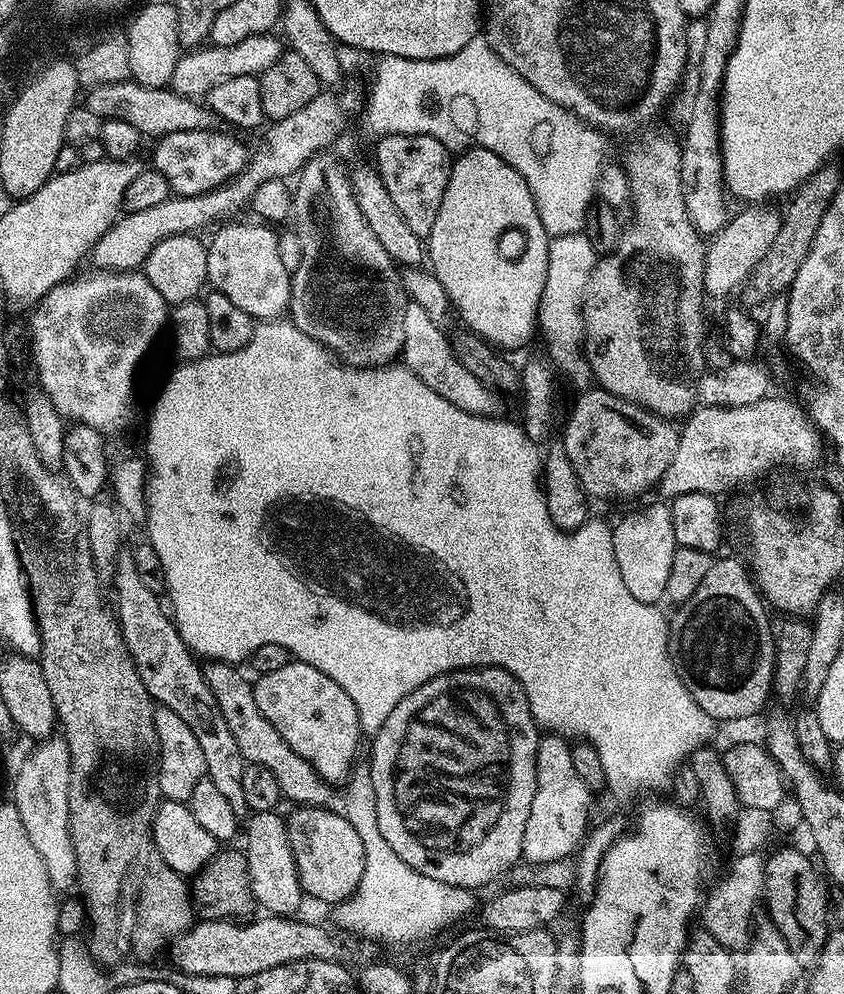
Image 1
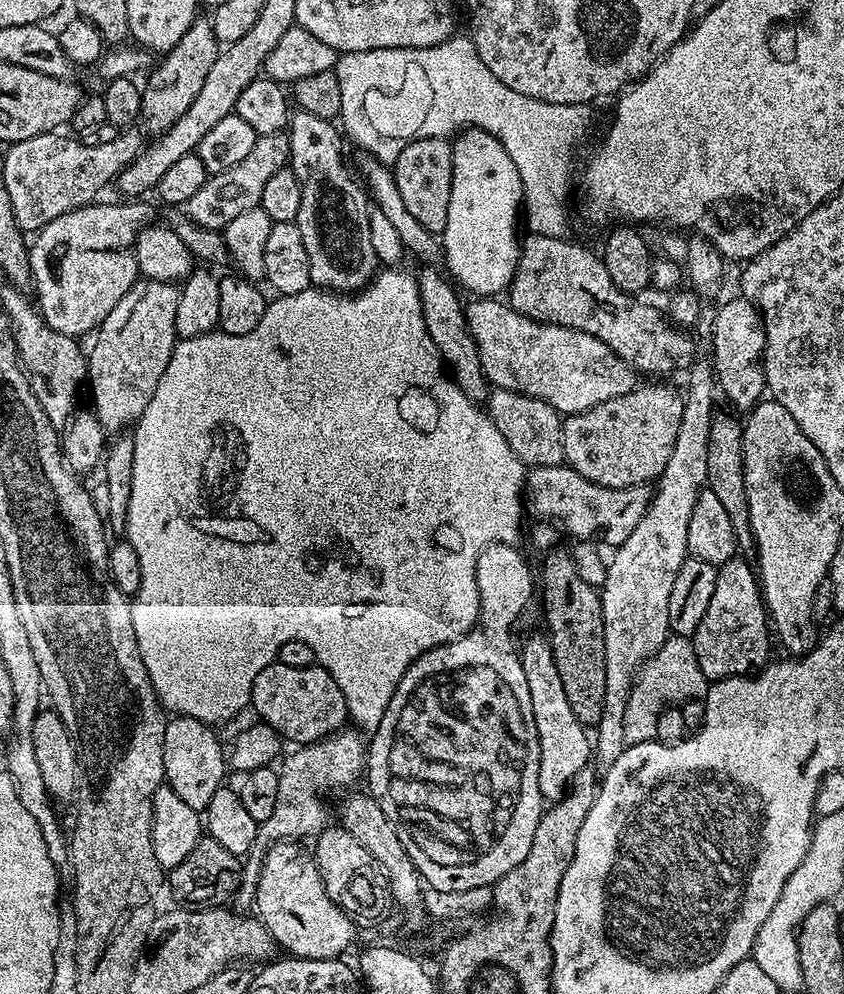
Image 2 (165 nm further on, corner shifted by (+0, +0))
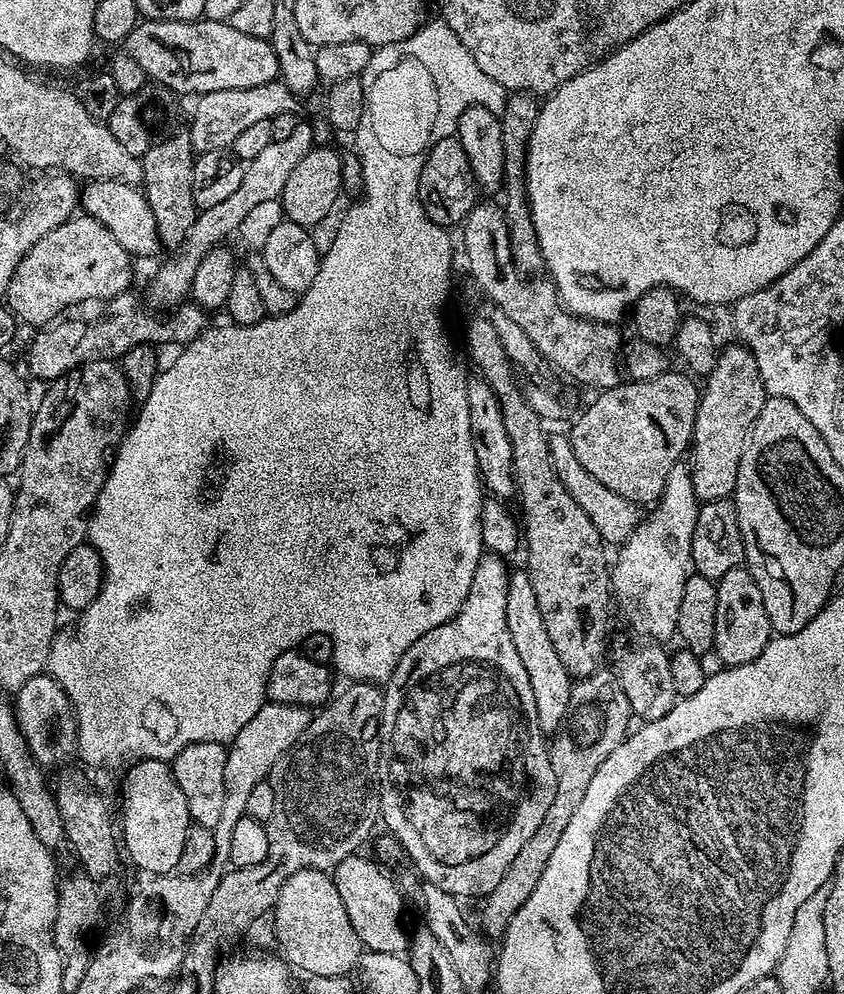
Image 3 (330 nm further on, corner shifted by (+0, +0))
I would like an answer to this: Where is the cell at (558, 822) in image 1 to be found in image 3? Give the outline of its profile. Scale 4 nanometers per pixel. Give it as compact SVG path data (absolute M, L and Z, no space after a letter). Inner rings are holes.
M513 571L508 577L506 626L510 626L510 639L514 642L514 650L518 650L518 658L522 658L526 678L530 678L530 690L534 690L534 710L538 710L540 728L546 734L555 734L559 732L568 713L570 690L574 680L568 675L566 666L562 666L561 660L558 659L554 642L550 642L550 633L542 623L538 598L534 598L534 586L530 586L527 571Z

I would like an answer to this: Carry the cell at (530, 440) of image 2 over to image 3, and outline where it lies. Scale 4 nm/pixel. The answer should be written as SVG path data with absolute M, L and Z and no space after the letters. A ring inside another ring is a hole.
M549 435L548 449L552 465L562 486L566 486L570 498L574 498L574 502L578 502L578 506L582 506L582 510L586 510L586 518L590 518L590 522L594 522L605 545L619 546L625 540L630 539L632 531L642 519L642 512L638 505L622 498L622 494L614 494L614 490L609 490L607 486L602 486L602 482L598 482L598 478L594 478L594 474L590 474L590 470L586 470L586 466L582 466L582 462L578 462L577 456L574 455L574 446L568 440L567 435Z

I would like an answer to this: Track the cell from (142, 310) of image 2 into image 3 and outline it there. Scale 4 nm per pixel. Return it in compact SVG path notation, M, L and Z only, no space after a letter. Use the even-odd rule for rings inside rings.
M298 122L294 130L286 138L270 142L270 146L265 146L258 154L258 158L247 161L244 164L242 183L238 190L230 194L230 198L225 198L218 202L218 206L199 209L196 213L194 226L186 234L186 238L171 253L172 256L156 273L152 276L152 281L148 284L147 303L156 310L171 310L189 299L192 283L194 282L194 270L198 270L198 265L202 263L202 258L212 248L223 245L227 236L235 237L242 226L242 218L246 218L246 213L253 206L258 206L262 202L279 200L282 194L282 186L286 186L287 179L294 171L294 166L306 158L306 154L314 147L312 141L312 126L308 122Z

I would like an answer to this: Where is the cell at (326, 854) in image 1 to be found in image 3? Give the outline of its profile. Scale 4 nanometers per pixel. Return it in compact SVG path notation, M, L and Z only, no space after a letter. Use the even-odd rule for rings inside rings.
M364 854L347 856L345 860L338 862L336 868L331 869L330 875L338 890L338 898L342 898L342 906L346 906L350 926L354 926L354 934L358 934L361 945L369 952L399 956L407 953L410 943L409 929L404 929L404 900L400 897L395 882L379 868L381 865L375 859L372 860L367 860Z

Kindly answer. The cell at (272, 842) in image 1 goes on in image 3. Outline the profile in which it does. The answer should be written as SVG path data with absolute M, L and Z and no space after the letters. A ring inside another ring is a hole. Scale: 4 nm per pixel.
M303 868L298 874L290 874L282 882L274 911L276 943L283 959L293 969L301 968L308 976L348 976L357 967L362 945L327 871Z

